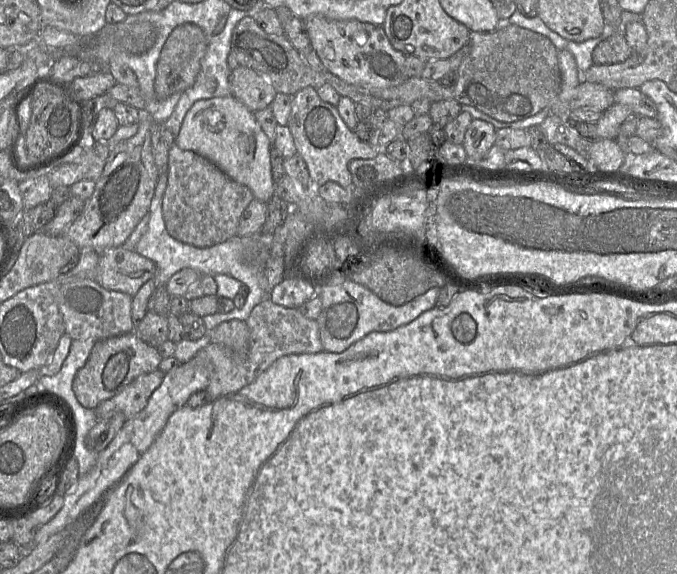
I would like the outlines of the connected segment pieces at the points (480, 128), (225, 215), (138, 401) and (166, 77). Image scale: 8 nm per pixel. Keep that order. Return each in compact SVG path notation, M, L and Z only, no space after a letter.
M473 119L466 131L463 147L468 160L480 161L495 144L497 129L489 122Z
M174 143L168 154L168 182L162 199L167 232L196 247L210 247L237 235L242 213L253 201L252 191L222 172L213 162Z
M156 370L137 377L118 395L102 401L96 408L97 420L103 420L112 413L122 412L126 420L131 419L142 411L152 393L161 385L165 373Z
M193 23L181 24L171 32L162 48L157 64L154 90L158 100L164 100L174 93L183 93L193 86L208 45L209 39L203 30Z

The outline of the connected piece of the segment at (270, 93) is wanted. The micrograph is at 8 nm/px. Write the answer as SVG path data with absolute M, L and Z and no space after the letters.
M239 65L229 76L231 95L253 113L270 107L277 91L255 70Z

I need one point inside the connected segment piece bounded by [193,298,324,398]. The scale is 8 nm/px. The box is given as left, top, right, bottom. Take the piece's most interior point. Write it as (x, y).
(275, 331)

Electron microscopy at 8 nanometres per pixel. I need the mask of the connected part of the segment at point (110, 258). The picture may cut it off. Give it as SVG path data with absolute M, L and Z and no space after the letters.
M117 247L100 252L95 280L104 288L134 297L150 279L157 280L157 265L135 250Z

